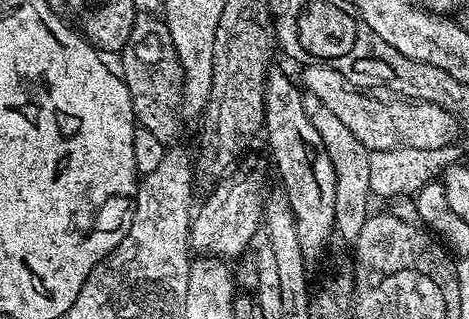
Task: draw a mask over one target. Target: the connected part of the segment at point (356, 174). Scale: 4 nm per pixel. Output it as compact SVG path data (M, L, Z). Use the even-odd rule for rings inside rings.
M309 93L302 95L305 115L312 122L317 133L321 136L321 141L325 146L325 152L329 154L332 160L333 172L339 170L339 193L336 194L336 216L335 230L338 237L354 240L361 231L361 226L372 213L371 200L373 201L373 193L370 188L370 153L361 144L361 140L357 140L357 136L353 136L353 132L349 132L349 128L345 128L345 124L341 124L341 120L337 120L337 116L333 116L333 112L329 112L329 108L325 108L325 104L321 104L321 100L317 100L317 96Z

